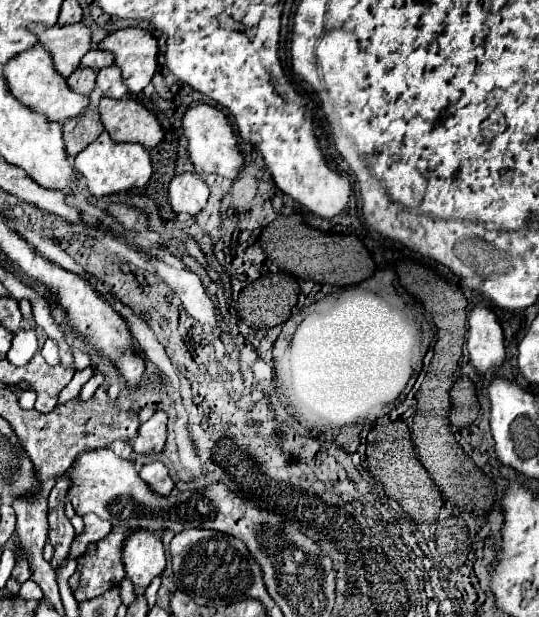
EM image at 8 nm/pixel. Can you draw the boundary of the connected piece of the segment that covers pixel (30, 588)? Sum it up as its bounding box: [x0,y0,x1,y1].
[19,580,43,600]

